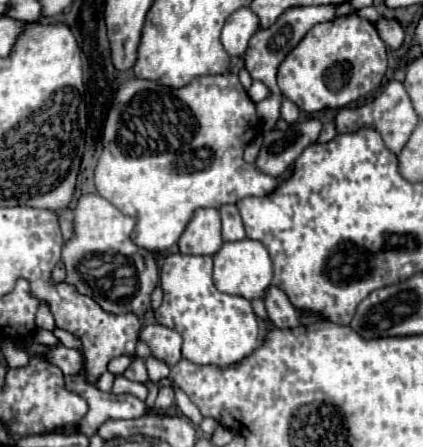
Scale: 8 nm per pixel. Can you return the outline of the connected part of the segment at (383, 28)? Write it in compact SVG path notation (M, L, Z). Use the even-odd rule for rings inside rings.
M382 19L378 23L378 31L380 31L380 37L384 39L384 43L388 43L392 49L400 49L402 47L404 31L402 31L402 27L396 21Z

